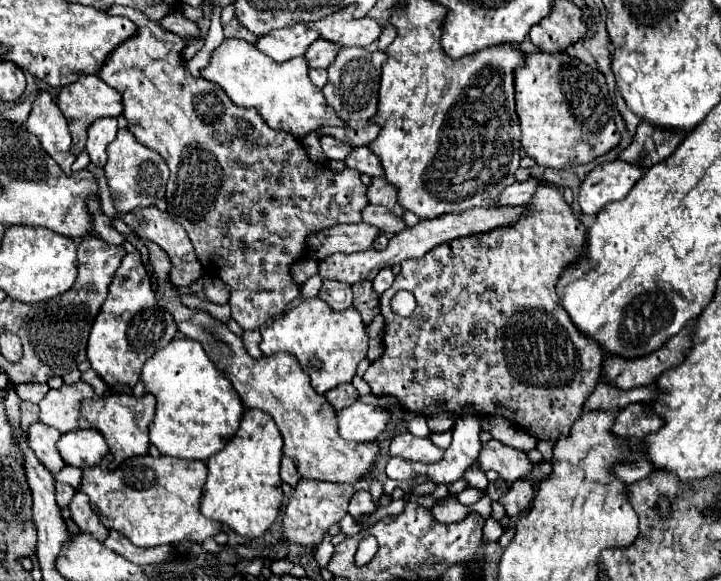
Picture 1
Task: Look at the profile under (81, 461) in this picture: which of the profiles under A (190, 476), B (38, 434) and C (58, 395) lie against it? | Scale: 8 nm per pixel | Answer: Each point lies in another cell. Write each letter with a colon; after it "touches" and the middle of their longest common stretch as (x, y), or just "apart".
A: touches (90, 466)
B: touches (58, 450)
C: touches (75, 429)

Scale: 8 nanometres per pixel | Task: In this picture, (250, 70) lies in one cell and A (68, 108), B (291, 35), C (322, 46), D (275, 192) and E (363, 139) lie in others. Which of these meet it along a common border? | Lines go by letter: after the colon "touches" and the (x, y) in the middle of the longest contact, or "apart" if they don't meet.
A: apart
B: touches (272, 58)
C: touches (306, 62)
D: touches (249, 107)
E: touches (331, 110)

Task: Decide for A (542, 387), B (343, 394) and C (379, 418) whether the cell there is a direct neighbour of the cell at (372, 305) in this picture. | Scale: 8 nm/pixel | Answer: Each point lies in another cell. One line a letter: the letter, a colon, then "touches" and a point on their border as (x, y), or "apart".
A: touches (379, 303)
B: apart
C: apart

